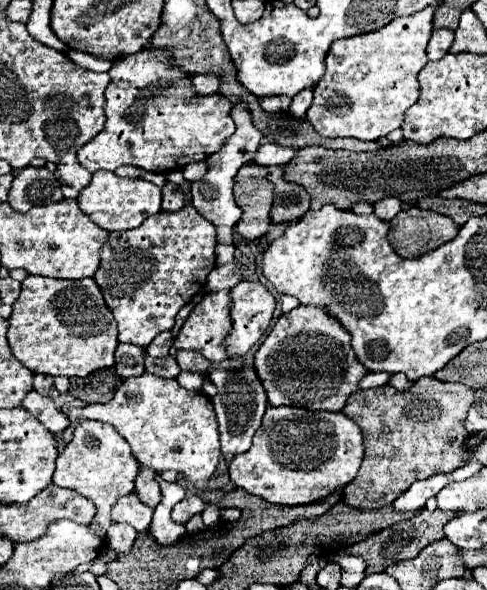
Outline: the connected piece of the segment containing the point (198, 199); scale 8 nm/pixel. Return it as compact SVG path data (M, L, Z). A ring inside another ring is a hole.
M234 111L232 113L234 123L236 123L236 133L230 137L230 141L216 153L210 155L208 161L208 173L204 179L194 181L192 189L194 189L194 207L198 209L198 213L202 213L204 219L212 221L216 225L216 233L218 233L218 243L216 243L216 263L228 263L234 259L234 243L232 243L232 231L234 225L240 221L242 211L234 201L234 175L238 173L238 169L250 161L254 161L254 155L262 143L262 133L254 127L252 119L248 119L248 111Z

